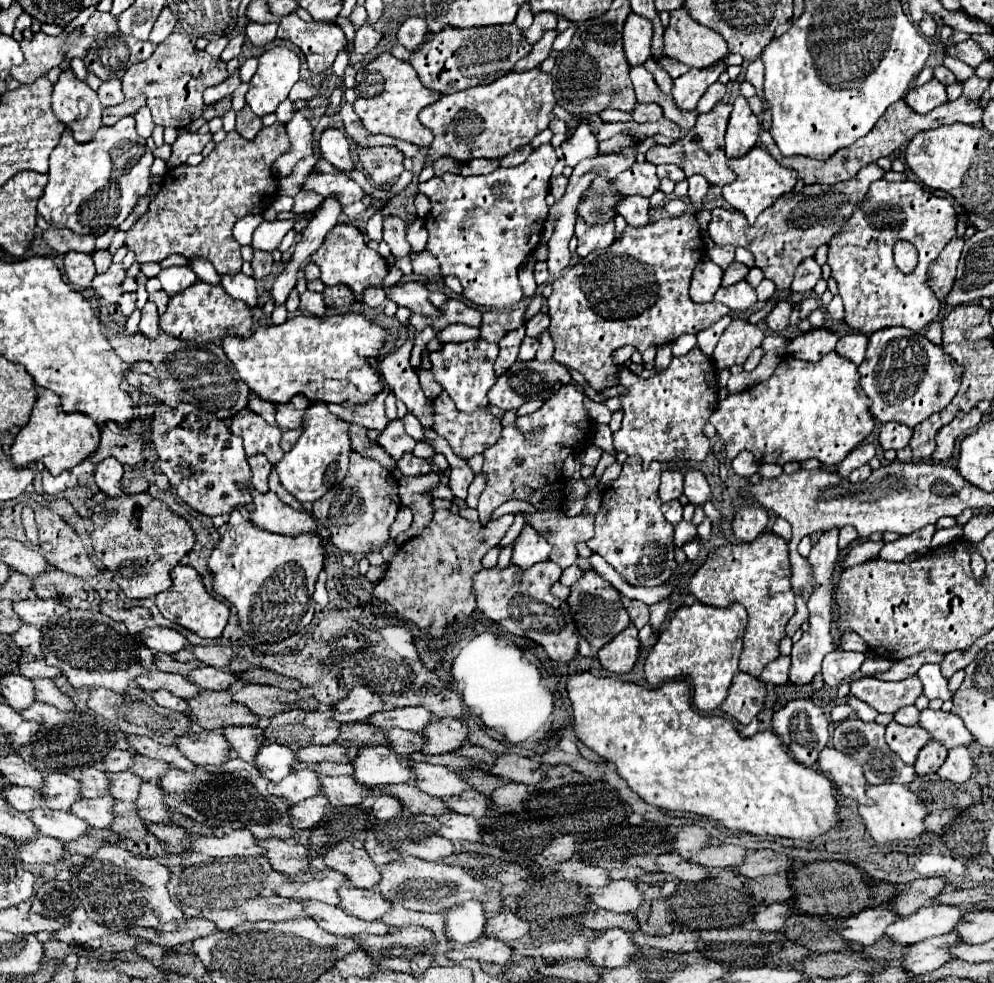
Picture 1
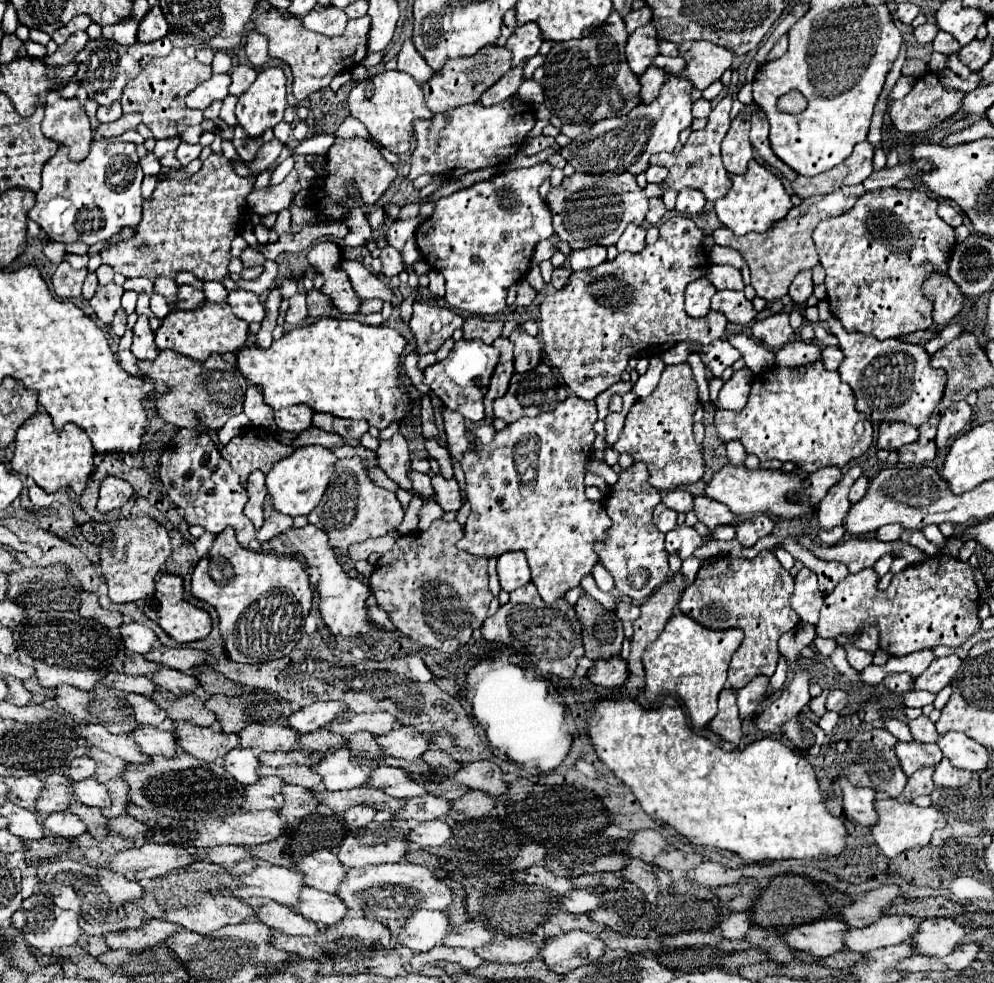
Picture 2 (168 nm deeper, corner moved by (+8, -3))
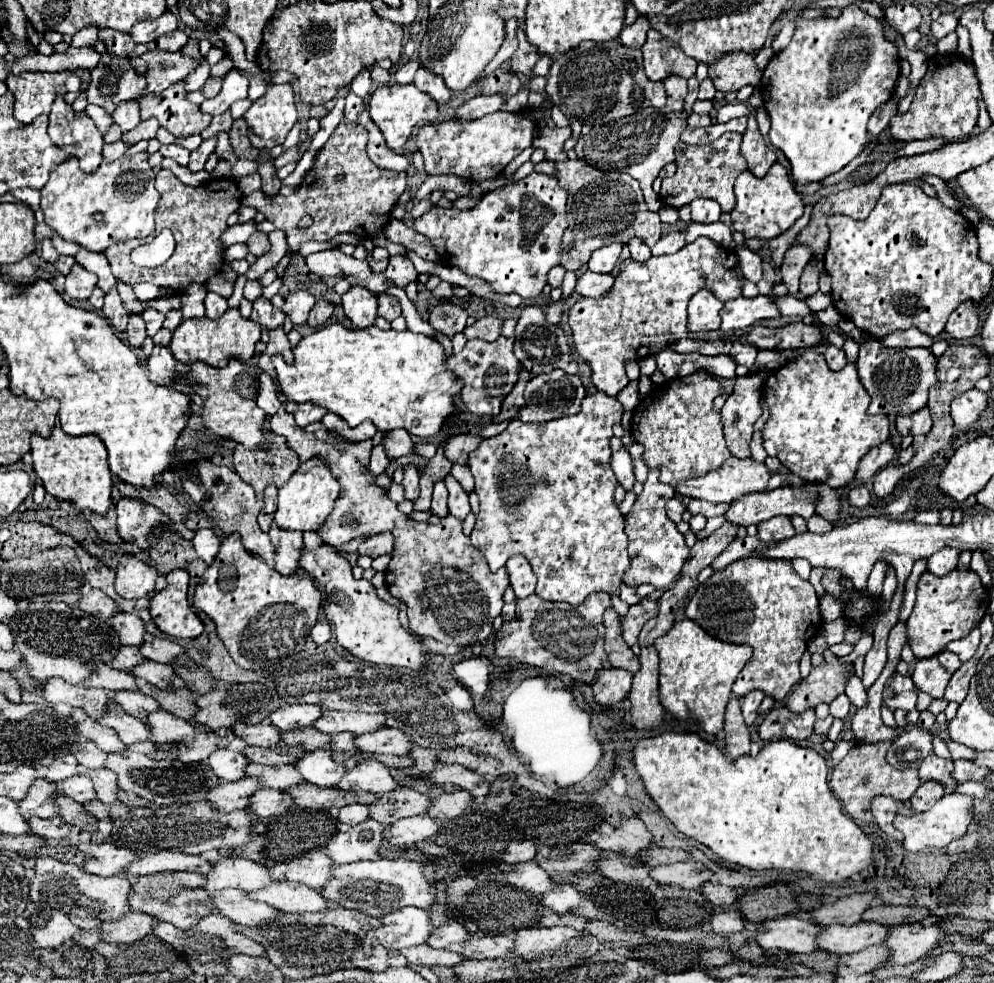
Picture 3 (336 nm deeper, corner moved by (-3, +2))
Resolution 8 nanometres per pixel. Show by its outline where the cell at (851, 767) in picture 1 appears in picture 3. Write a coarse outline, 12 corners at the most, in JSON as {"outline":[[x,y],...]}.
{"outline":[[877,796],[871,812],[885,834],[893,834],[895,814],[911,810],[889,796]]}

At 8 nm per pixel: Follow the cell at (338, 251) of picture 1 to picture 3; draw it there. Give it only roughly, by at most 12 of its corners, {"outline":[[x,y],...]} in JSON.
{"outline":[[363,286],[341,296],[343,310],[355,328],[377,318],[377,296]]}

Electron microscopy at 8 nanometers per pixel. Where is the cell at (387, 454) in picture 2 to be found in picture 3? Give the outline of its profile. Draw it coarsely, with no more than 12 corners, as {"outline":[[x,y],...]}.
{"outline":[[403,466],[405,498],[419,496],[419,468]]}

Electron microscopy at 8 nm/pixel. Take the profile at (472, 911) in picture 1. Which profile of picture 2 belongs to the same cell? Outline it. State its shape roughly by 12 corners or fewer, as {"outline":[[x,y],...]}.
{"outline":[[414,911],[400,929],[412,953],[442,945],[444,911]]}

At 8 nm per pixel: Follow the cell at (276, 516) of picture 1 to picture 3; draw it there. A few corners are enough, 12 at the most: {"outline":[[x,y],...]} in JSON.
{"outline":[[331,544],[299,564],[323,590],[339,646],[421,670],[425,652]]}

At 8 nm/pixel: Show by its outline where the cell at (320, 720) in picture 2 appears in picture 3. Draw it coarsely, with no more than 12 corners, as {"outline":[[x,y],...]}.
{"outline":[[291,704],[269,720],[279,730],[311,726],[319,720],[319,704]]}

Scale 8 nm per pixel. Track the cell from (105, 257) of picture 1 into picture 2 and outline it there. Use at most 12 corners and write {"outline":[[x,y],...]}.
{"outline":[[88,273],[82,289],[86,301],[92,299],[98,279],[96,273]]}

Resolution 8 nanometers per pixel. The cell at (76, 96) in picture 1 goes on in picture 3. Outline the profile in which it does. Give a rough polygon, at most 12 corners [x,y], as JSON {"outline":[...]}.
{"outline":[[63,96],[53,102],[49,136],[95,172],[103,158],[103,136]]}

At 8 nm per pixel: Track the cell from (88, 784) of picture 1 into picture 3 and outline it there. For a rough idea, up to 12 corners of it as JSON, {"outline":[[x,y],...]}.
{"outline":[[45,778],[33,782],[19,810],[25,818],[51,818],[59,812],[49,794],[57,788]]}

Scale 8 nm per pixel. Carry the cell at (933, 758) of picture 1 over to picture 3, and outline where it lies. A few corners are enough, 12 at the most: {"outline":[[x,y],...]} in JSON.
{"outline":[[927,780],[911,796],[913,810],[929,810],[945,794],[943,784]]}

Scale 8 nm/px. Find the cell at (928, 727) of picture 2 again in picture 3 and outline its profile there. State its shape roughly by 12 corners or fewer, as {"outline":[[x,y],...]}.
{"outline":[[945,740],[953,760],[965,758],[973,760],[977,754],[975,750],[953,742]]}

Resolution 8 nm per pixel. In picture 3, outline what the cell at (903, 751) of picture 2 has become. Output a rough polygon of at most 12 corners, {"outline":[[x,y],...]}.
{"outline":[[929,754],[919,764],[921,782],[937,780],[955,790],[953,760]]}

